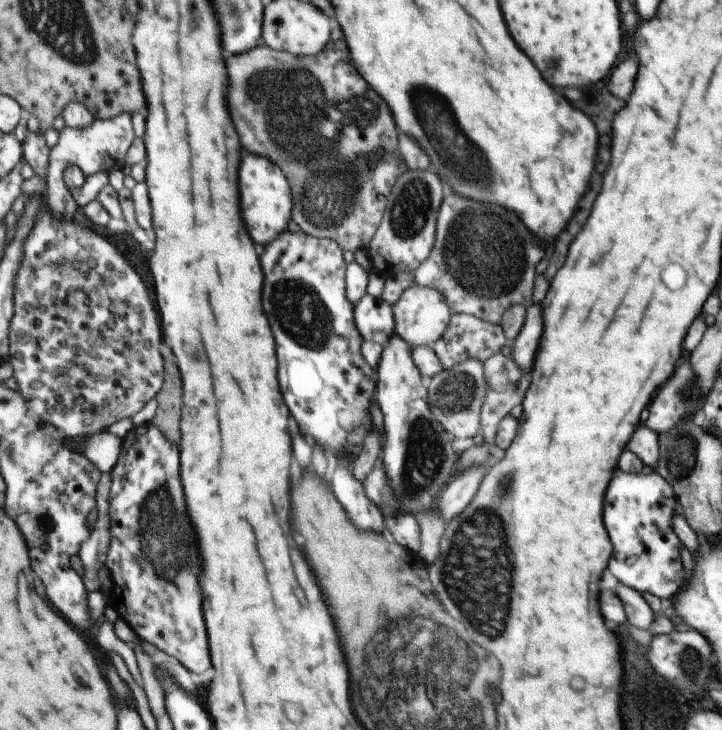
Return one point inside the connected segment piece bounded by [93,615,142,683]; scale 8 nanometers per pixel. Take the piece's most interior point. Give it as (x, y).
(106, 637)

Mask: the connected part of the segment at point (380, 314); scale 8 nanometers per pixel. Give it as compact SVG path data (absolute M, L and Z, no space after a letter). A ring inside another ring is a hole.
M364 294L354 305L354 324L364 341L378 342L386 348L394 333L393 310L381 296Z

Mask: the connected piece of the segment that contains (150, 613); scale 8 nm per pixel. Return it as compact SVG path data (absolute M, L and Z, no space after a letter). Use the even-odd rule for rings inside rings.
M151 423L134 427L122 438L122 452L116 466L109 472L112 486L108 502L112 522L105 566L110 570L113 587L107 604L114 608L119 618L129 624L138 639L146 640L162 654L173 656L182 666L198 675L212 666L202 614L202 592L198 582L198 574L202 572L202 558L194 526L190 522L186 496L180 484L178 450L176 446L168 448L166 437L160 428Z

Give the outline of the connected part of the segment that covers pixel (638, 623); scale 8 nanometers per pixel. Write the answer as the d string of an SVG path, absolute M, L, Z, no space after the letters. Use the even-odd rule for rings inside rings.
M617 581L612 588L614 588L616 596L620 598L620 602L624 604L626 618L628 618L630 625L650 631L650 626L652 626L656 614L652 612L652 608L642 598L641 593L622 583L617 584Z

